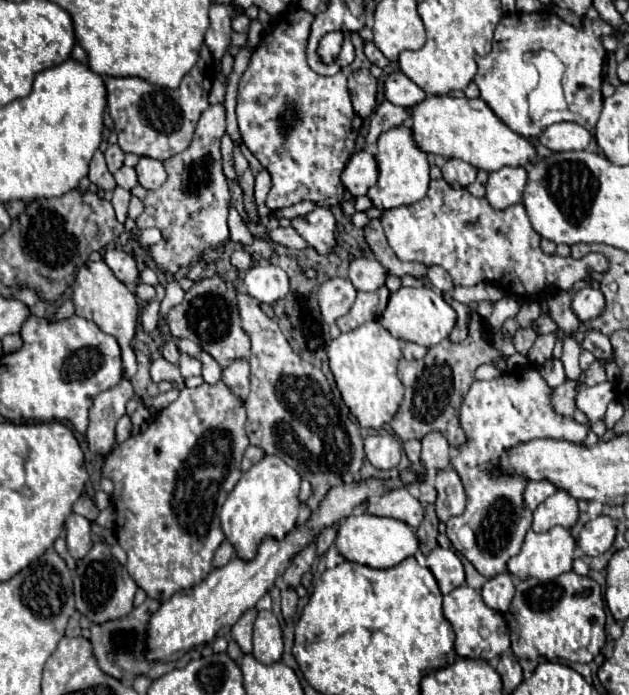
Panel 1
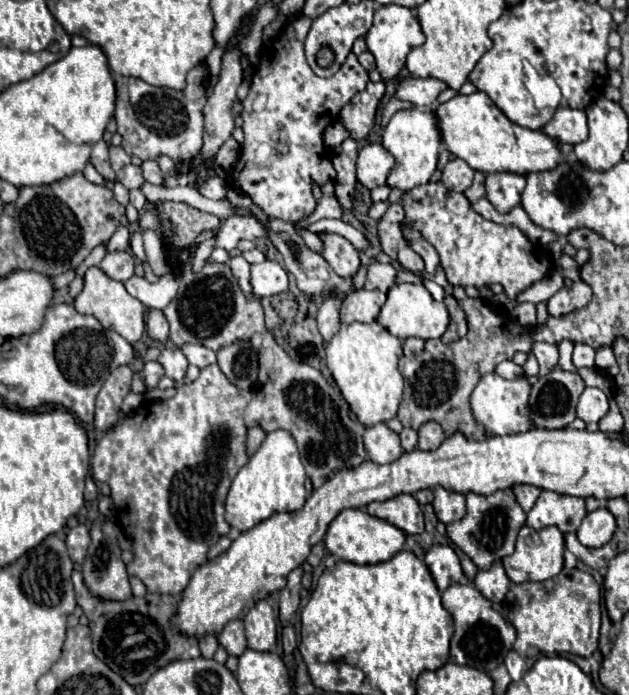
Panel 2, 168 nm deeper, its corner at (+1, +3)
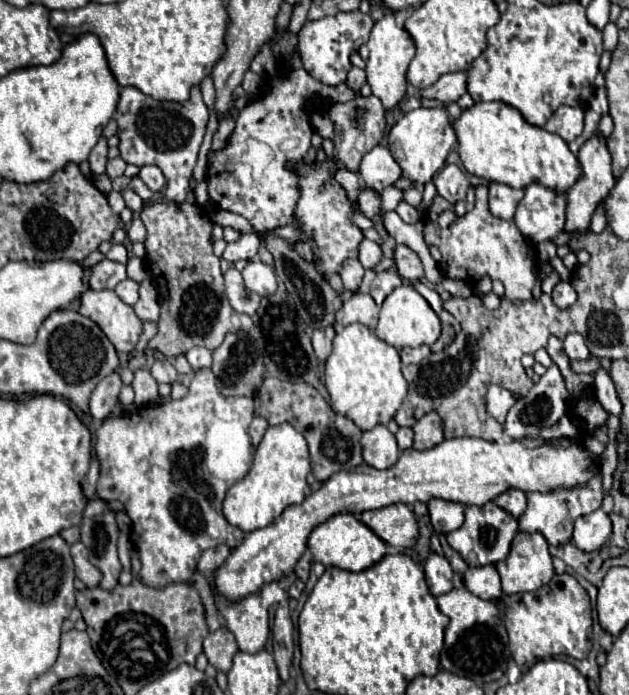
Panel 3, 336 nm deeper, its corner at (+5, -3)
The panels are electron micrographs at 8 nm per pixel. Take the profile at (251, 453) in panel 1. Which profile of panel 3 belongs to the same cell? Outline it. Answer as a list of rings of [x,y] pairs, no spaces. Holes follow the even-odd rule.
[[[256,416],[256,418],[250,422],[248,434],[250,434],[250,438],[252,438],[252,444],[254,444],[254,446],[258,446],[258,444],[260,444],[260,440],[262,440],[262,436],[264,436],[266,428],[268,428],[268,422],[266,422],[264,418],[260,418],[260,416]]]

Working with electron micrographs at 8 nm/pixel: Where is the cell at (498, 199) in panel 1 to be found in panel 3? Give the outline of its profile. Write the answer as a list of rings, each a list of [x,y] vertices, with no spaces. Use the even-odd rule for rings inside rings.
[[[490,182],[490,198],[488,198],[488,204],[490,204],[490,212],[496,216],[496,218],[504,218],[504,220],[510,220],[514,216],[514,210],[518,206],[518,202],[522,200],[524,196],[524,190],[516,190],[512,186],[506,186],[506,184],[498,184],[498,182]]]

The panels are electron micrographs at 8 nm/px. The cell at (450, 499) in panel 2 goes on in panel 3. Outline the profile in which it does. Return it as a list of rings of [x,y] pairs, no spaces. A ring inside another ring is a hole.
[[[432,498],[428,502],[428,512],[430,512],[430,520],[436,532],[448,534],[448,532],[458,530],[464,524],[464,504],[460,502]]]

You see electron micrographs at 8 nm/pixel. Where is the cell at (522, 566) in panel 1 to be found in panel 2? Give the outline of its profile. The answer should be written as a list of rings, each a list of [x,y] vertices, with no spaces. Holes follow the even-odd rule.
[[[522,526],[518,532],[514,554],[502,558],[502,564],[504,564],[508,578],[516,584],[528,582],[528,580],[548,580],[564,568],[564,550],[566,550],[564,534],[556,526],[542,528],[540,532],[536,532],[530,526]],[[536,534],[538,534],[538,540],[536,540]]]

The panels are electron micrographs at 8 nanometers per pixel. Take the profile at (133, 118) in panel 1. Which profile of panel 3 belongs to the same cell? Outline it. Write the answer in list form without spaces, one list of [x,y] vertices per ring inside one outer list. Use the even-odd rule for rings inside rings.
[[[194,86],[190,98],[186,102],[158,102],[138,88],[122,88],[118,110],[114,114],[118,122],[118,138],[120,138],[120,156],[124,162],[134,166],[156,164],[166,180],[166,198],[170,202],[184,202],[190,190],[192,172],[198,160],[200,144],[208,126],[208,108],[202,100],[200,88]]]

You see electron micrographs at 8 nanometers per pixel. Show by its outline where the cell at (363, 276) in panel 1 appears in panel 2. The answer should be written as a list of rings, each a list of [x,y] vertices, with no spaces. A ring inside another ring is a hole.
[[[372,262],[368,266],[368,274],[366,274],[366,282],[364,288],[368,290],[380,290],[386,292],[396,278],[396,268],[392,264],[382,264],[382,262]]]

